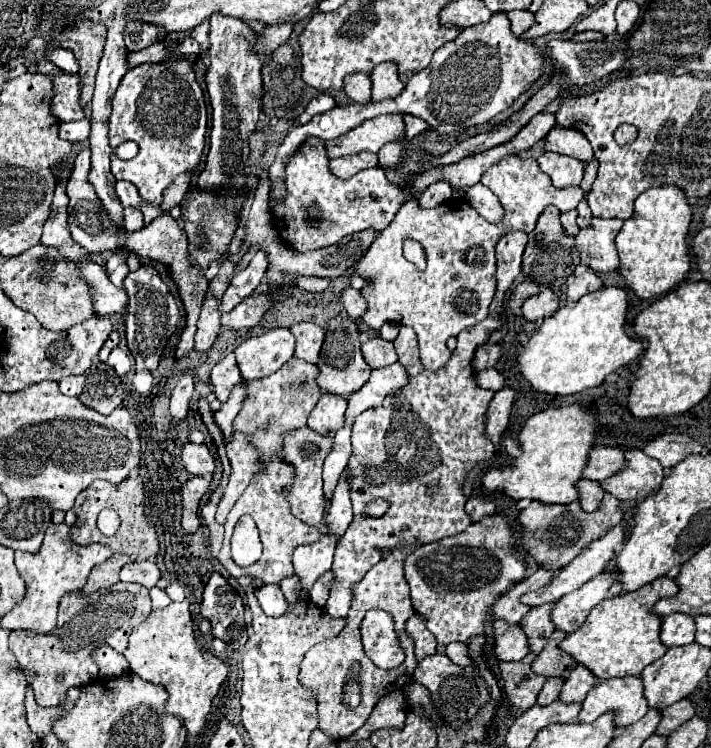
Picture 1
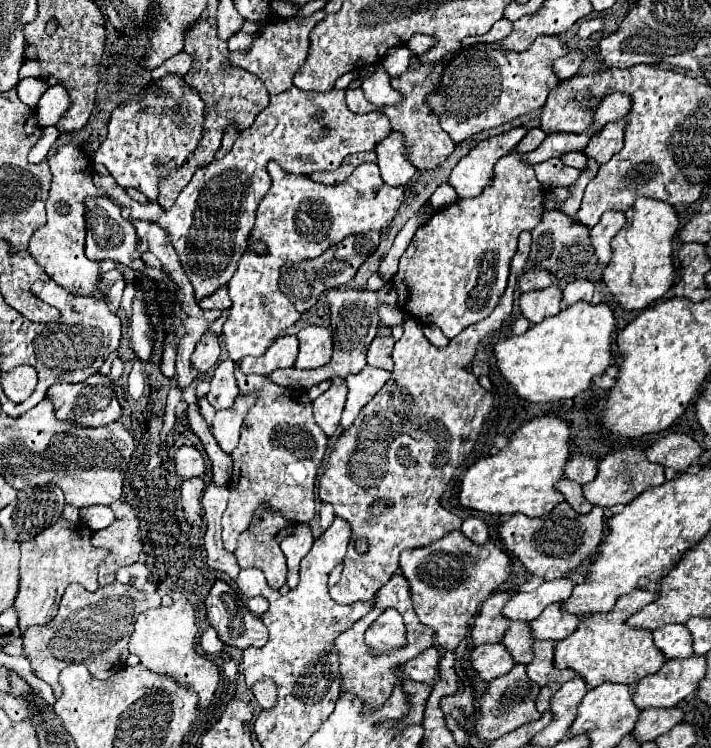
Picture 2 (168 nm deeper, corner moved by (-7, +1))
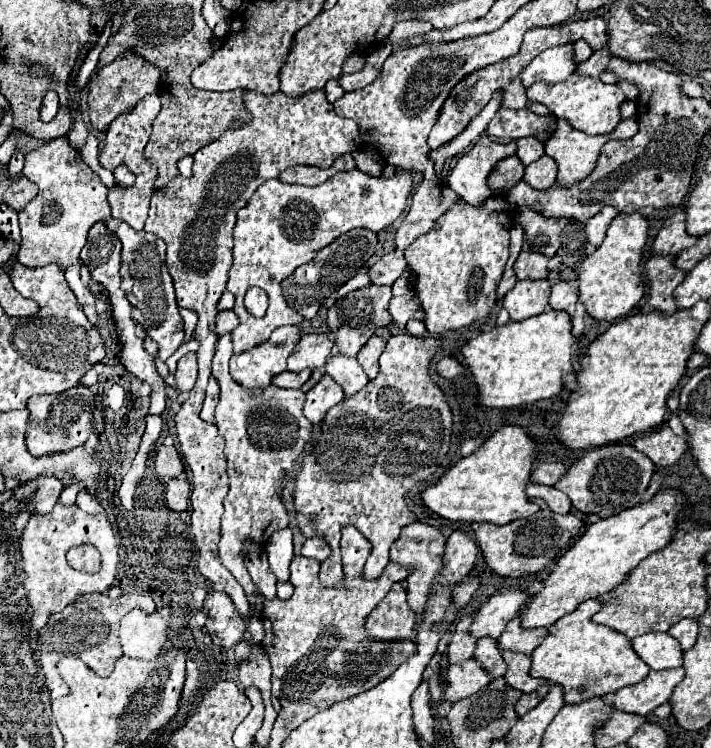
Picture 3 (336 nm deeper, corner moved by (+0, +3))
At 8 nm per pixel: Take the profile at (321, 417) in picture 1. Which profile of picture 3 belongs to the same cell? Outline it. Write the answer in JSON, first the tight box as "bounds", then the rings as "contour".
{"bounds":[304,374,344,424],"contour":[[[324,374],[324,378],[310,392],[306,392],[304,416],[312,424],[322,424],[326,412],[336,404],[340,404],[342,400],[344,400],[344,390],[328,374]]]}

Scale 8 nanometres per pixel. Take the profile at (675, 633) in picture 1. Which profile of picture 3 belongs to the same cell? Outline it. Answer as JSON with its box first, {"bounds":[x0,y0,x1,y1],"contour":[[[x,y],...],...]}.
{"bounds":[632,632,684,670],"contour":[[[648,632],[640,638],[634,638],[632,648],[652,670],[668,670],[682,666],[684,652],[680,648],[680,642],[668,636],[668,632]]]}

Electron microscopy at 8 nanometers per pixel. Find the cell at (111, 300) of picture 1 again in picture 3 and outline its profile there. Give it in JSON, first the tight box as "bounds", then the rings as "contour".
{"bounds":[18,136,112,270],"contour":[[[66,136],[50,140],[48,144],[28,152],[22,172],[36,182],[38,194],[28,206],[24,206],[24,210],[18,212],[22,230],[18,262],[30,268],[56,264],[62,270],[80,264],[78,254],[86,244],[86,232],[104,216],[110,218],[112,210],[108,204],[108,188],[88,168],[80,152],[68,144]]]}

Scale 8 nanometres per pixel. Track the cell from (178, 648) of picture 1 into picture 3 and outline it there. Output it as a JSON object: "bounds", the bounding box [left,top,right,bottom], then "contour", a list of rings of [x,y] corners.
{"bounds":[120,608,170,660],"contour":[[[140,608],[130,610],[120,624],[120,642],[124,656],[154,660],[164,652],[168,644],[170,618],[162,616],[158,610],[144,612]]]}

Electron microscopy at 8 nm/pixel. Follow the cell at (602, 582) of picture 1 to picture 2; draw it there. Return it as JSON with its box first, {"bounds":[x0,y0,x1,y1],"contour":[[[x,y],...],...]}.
{"bounds":[529,604,579,642],"contour":[[[561,604],[547,606],[533,622],[529,622],[535,640],[553,640],[559,642],[567,638],[579,624],[577,616],[571,616],[561,610]]]}

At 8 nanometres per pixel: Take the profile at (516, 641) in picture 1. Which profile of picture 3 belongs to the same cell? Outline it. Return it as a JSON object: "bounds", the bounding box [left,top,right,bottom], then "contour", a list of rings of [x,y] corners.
{"bounds":[444,658,492,702],"contour":[[[468,658],[464,662],[450,664],[444,682],[446,682],[444,692],[446,700],[458,702],[488,686],[492,682],[492,676],[488,674],[488,670],[484,670],[484,666],[476,658]]]}

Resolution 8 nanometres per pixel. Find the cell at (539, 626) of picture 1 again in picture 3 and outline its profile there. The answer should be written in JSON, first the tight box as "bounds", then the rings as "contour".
{"bounds":[474,636,508,678],"contour":[[[490,636],[480,638],[478,648],[474,652],[474,658],[478,658],[484,664],[484,668],[492,674],[492,678],[504,676],[508,670],[508,664],[502,658],[502,650],[500,650],[496,638],[490,638]]]}

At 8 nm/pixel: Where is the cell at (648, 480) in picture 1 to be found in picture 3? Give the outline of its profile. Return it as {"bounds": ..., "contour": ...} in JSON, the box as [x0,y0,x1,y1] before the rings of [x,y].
{"bounds":[556,444,654,518],"contour":[[[608,444],[604,448],[590,450],[576,464],[572,464],[566,476],[556,484],[556,488],[566,492],[572,504],[578,504],[580,512],[600,514],[602,518],[606,518],[620,510],[640,504],[652,474],[654,474],[654,464],[650,462],[648,456],[640,454],[634,446]]]}

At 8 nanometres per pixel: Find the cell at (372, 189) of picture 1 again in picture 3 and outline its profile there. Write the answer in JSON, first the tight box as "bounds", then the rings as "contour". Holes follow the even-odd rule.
{"bounds":[226,168,412,354],"contour":[[[358,168],[338,172],[328,182],[312,188],[302,184],[286,184],[280,180],[264,182],[254,192],[250,202],[238,210],[234,228],[234,264],[226,284],[226,290],[236,296],[234,314],[240,320],[240,324],[232,330],[234,354],[242,354],[264,344],[272,330],[280,326],[300,324],[302,316],[294,308],[288,308],[280,282],[298,266],[308,264],[318,250],[328,246],[340,234],[352,228],[380,232],[392,224],[406,208],[410,190],[412,178],[408,172],[398,172],[392,178],[376,178]],[[364,190],[368,190],[368,194],[364,194]],[[250,286],[260,286],[270,296],[270,306],[264,318],[254,318],[244,308],[244,294]]]}

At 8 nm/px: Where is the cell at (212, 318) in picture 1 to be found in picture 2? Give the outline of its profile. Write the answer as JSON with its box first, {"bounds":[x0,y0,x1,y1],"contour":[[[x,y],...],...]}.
{"bounds":[191,332,219,374],"contour":[[[207,332],[195,346],[195,352],[191,356],[191,366],[199,374],[207,374],[209,368],[217,362],[217,358],[219,358],[219,338]]]}

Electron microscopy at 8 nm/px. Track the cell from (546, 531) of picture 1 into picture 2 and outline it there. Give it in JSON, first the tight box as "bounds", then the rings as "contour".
{"bounds":[499,504,605,580],"contour":[[[557,504],[547,516],[527,518],[523,514],[513,514],[499,526],[499,542],[505,552],[513,554],[529,574],[543,580],[555,580],[577,568],[583,560],[591,558],[599,548],[605,532],[603,508],[593,506],[585,516],[577,514],[569,504]]]}

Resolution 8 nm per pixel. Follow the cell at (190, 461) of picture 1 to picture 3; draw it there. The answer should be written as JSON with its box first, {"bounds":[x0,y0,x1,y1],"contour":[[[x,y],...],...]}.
{"bounds":[156,446,184,478],"contour":[[[162,446],[156,450],[156,472],[162,478],[176,478],[184,472],[184,464],[182,458],[178,454],[178,450],[174,446]]]}

